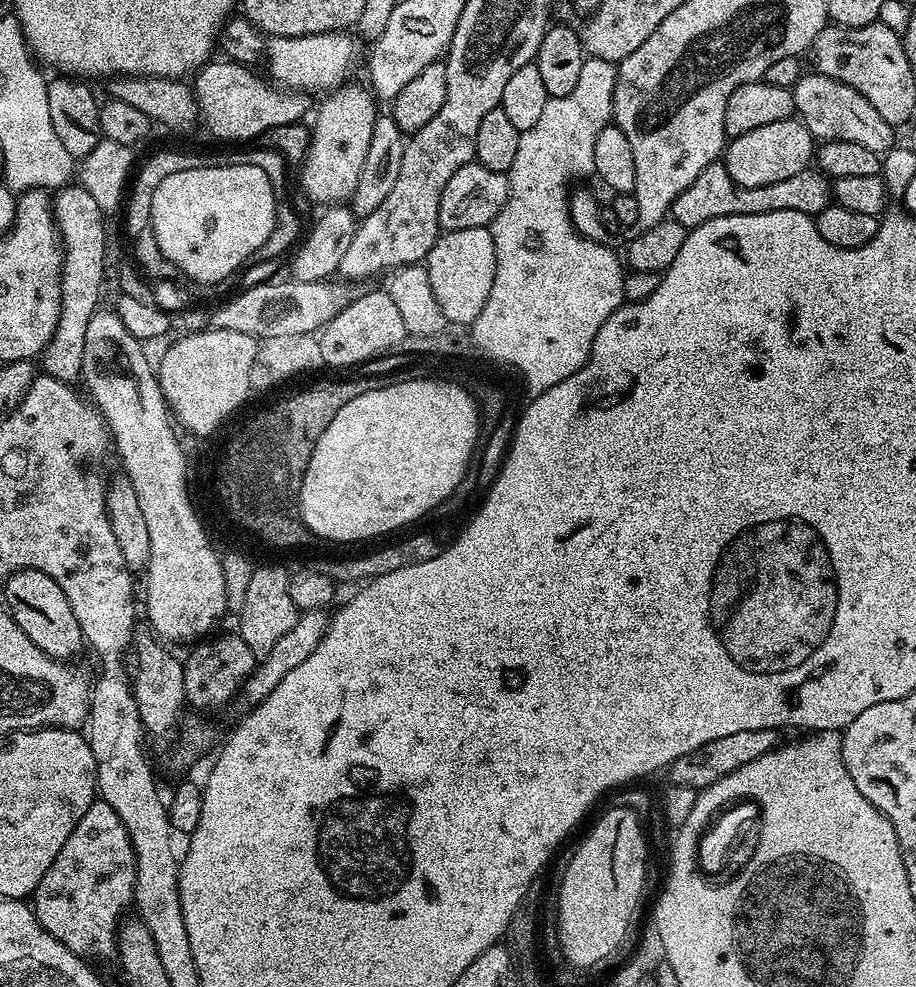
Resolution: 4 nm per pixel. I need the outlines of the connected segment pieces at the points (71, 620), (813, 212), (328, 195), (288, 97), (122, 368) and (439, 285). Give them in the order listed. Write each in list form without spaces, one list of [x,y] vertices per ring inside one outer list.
[[[24,568],[20,572],[14,572],[7,580],[3,581],[4,600],[9,612],[12,613],[12,621],[19,626],[22,634],[38,646],[49,656],[51,660],[64,660],[68,658],[75,648],[85,647],[84,632],[78,626],[78,618],[58,582],[50,578],[42,570]]]
[[[717,162],[706,166],[706,170],[702,170],[702,174],[698,174],[698,178],[694,178],[694,182],[690,182],[690,186],[686,186],[686,190],[682,190],[682,194],[678,194],[678,198],[672,203],[670,216],[671,219],[676,220],[683,228],[689,230],[702,226],[714,218],[741,216],[742,214],[766,214],[774,210],[794,210],[814,218],[822,209],[827,208],[829,204],[833,203],[833,200],[834,188],[830,183],[829,177],[812,166],[804,168],[790,178],[785,178],[782,182],[774,182],[770,186],[743,188],[735,184],[730,178],[730,174],[724,169],[723,163]]]
[[[345,82],[339,88],[327,93],[316,112],[316,121],[311,121],[312,141],[299,165],[300,184],[304,192],[319,206],[340,206],[351,201],[354,190],[358,186],[358,174],[362,174],[362,161],[366,158],[366,150],[370,150],[370,138],[374,134],[374,124],[378,115],[378,100],[367,87]]]
[[[225,59],[224,64],[209,62],[195,73],[194,95],[200,108],[199,119],[212,136],[220,140],[252,140],[271,128],[295,124],[305,119],[309,97],[299,90],[285,90],[252,72],[249,65]]]
[[[97,309],[86,328],[83,347],[81,379],[90,390],[89,397],[105,420],[112,446],[120,458],[123,473],[133,484],[138,505],[145,519],[150,538],[149,560],[146,574],[146,620],[161,638],[172,642],[193,643],[209,635],[214,624],[227,613],[227,588],[223,561],[217,556],[204,526],[190,504],[190,489],[184,480],[184,452],[172,428],[174,428],[155,367],[149,362],[143,343],[134,338],[113,309]]]
[[[471,228],[444,232],[437,236],[435,246],[428,251],[426,267],[430,286],[434,286],[434,298],[438,298],[438,306],[442,306],[445,321],[452,326],[471,326],[478,314],[482,314],[490,286],[494,286],[496,251],[491,231],[488,228]]]

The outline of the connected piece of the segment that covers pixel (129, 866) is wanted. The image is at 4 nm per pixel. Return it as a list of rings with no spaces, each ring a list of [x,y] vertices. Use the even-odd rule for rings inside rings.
[[[93,799],[70,838],[66,838],[58,858],[54,858],[50,870],[38,882],[34,893],[38,922],[78,957],[115,957],[118,921],[133,903],[135,877],[136,859],[122,818],[114,814],[105,800]]]

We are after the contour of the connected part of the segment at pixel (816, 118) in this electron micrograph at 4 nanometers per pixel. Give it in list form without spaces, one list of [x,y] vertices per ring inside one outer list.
[[[817,72],[801,76],[793,88],[795,113],[810,130],[812,136],[822,142],[830,140],[855,142],[882,156],[896,146],[895,127],[886,122],[870,102],[853,87]]]

